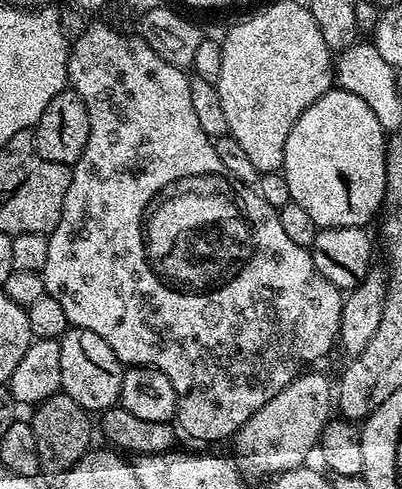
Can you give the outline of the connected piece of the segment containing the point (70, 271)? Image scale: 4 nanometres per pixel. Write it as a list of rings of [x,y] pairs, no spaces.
[[[96,21],[89,29],[81,31],[77,41],[75,38],[71,42],[68,51],[68,80],[70,87],[86,103],[86,111],[90,115],[90,139],[86,139],[86,147],[82,151],[82,155],[76,160],[75,165],[71,166],[72,182],[70,183],[70,191],[66,191],[66,203],[62,203],[62,219],[58,219],[58,227],[54,227],[54,231],[47,234],[48,254],[46,255],[46,267],[42,270],[44,292],[47,296],[58,299],[58,303],[62,303],[62,311],[66,311],[69,326],[94,331],[94,335],[106,339],[106,343],[110,343],[114,355],[118,355],[118,359],[126,367],[157,369],[162,371],[162,375],[166,375],[166,379],[170,379],[170,383],[176,392],[175,420],[178,425],[180,421],[181,426],[179,425],[179,428],[182,433],[182,428],[184,428],[185,435],[193,437],[196,441],[224,441],[227,437],[228,440],[235,438],[237,431],[247,423],[250,415],[254,415],[254,411],[258,411],[266,403],[270,403],[270,399],[274,399],[274,395],[278,395],[278,391],[285,389],[293,379],[299,377],[309,367],[315,366],[312,364],[322,360],[332,348],[334,350],[337,348],[340,335],[340,316],[344,302],[342,290],[334,287],[334,283],[330,283],[318,271],[318,267],[314,267],[314,259],[309,250],[298,247],[298,243],[293,243],[286,236],[286,230],[283,229],[280,222],[279,212],[274,207],[270,207],[270,203],[266,203],[255,188],[243,185],[238,179],[234,179],[234,175],[230,175],[230,171],[226,171],[226,167],[222,167],[222,159],[218,159],[213,138],[208,137],[206,131],[202,131],[198,118],[194,116],[194,106],[190,103],[190,77],[185,70],[174,67],[170,63],[166,63],[166,59],[154,55],[151,47],[138,35],[127,37],[126,34],[119,33],[114,26],[103,25],[102,22]]]

